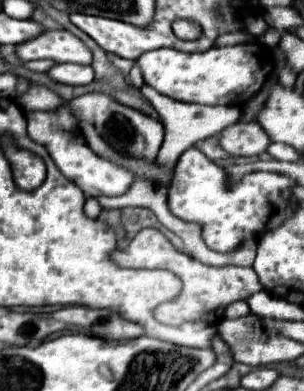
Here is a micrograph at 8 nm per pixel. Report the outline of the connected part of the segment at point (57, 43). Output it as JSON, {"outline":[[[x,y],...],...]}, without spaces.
{"outline":[[[46,31],[32,41],[16,45],[16,55],[22,61],[32,59],[50,59],[56,63],[78,63],[78,65],[92,65],[90,49],[70,31]]]}

